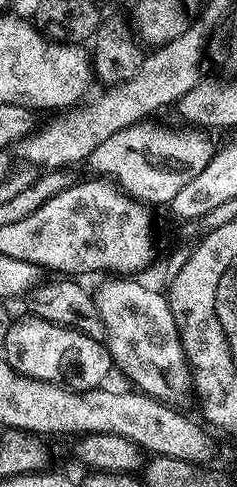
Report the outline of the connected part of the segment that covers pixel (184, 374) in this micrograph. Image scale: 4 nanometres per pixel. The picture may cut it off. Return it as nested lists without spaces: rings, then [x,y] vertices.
[[[113,276],[110,282],[102,284],[98,290],[92,291],[95,308],[99,308],[99,320],[103,320],[105,329],[104,343],[113,357],[113,365],[122,370],[142,394],[150,394],[166,404],[181,404],[191,394],[191,371],[187,365],[185,350],[181,347],[181,337],[175,324],[175,316],[169,307],[168,297],[141,282],[133,282],[129,276]]]

